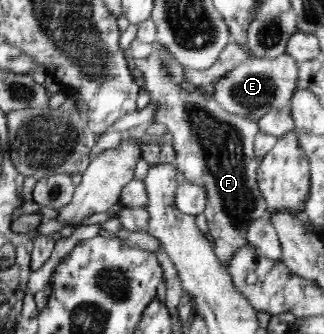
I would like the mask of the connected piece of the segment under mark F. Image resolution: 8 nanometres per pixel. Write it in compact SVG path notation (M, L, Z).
M164 48L163 50L153 49L146 59L134 58L136 69L144 77L144 87L150 94L149 103L158 104L158 110L153 116L154 122L166 126L167 136L164 140L170 139L170 146L176 152L175 168L190 183L202 186L206 192L206 216L208 229L213 239L213 250L226 267L232 260L232 255L241 247L249 243L247 240L248 225L263 216L267 216L267 204L263 200L263 194L259 192L257 172L259 163L256 160L254 152L255 138L259 133L258 119L250 121L245 117L228 113L214 99L204 96L204 89L201 86L194 86L186 81L184 76L184 67L178 63L178 60Z

